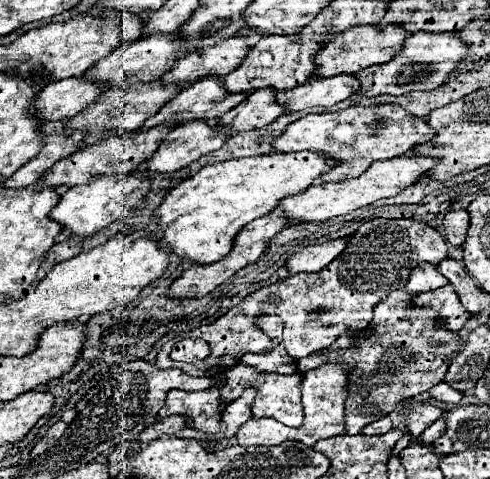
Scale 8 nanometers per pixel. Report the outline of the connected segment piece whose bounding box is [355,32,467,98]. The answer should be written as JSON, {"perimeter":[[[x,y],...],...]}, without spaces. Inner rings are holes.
{"perimeter":[[[419,32],[419,34],[407,36],[405,40],[407,42],[403,42],[401,52],[393,56],[387,64],[377,64],[355,74],[355,78],[361,84],[359,92],[363,96],[369,96],[369,98],[379,96],[379,94],[403,96],[407,94],[407,90],[425,90],[425,92],[435,90],[449,78],[453,68],[461,62],[461,58],[467,52],[467,44],[457,40],[453,32],[445,32],[445,34]]]}

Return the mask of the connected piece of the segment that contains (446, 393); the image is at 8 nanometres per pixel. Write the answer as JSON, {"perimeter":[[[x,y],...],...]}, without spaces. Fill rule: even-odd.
{"perimeter":[[[445,382],[435,384],[435,386],[429,390],[429,396],[431,396],[431,400],[439,400],[439,402],[445,402],[445,404],[453,404],[453,406],[457,406],[457,404],[461,402],[461,398],[463,398],[461,392],[453,390],[453,388],[451,388],[449,384],[445,384]]]}

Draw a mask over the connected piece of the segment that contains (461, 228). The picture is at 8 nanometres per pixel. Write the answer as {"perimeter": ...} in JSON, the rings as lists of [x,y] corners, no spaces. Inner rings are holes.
{"perimeter":[[[451,210],[451,212],[445,214],[445,218],[443,218],[443,232],[445,232],[447,242],[451,242],[453,246],[461,246],[465,242],[467,228],[469,228],[469,214],[467,214],[467,210]]]}

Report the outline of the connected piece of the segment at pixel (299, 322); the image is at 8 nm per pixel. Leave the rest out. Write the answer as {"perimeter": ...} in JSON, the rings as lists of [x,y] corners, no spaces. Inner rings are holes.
{"perimeter":[[[369,220],[363,222],[361,228],[349,238],[347,248],[327,266],[323,272],[307,274],[299,272],[289,278],[277,280],[271,286],[265,286],[253,294],[249,294],[245,300],[241,300],[237,306],[233,306],[225,316],[217,318],[209,326],[201,326],[193,332],[179,334],[173,340],[165,342],[155,358],[155,366],[159,368],[171,368],[177,366],[189,376],[215,376],[239,362],[239,358],[247,352],[267,352],[269,344],[265,344],[265,334],[255,328],[255,318],[261,314],[275,314],[281,316],[285,322],[283,342],[289,356],[295,360],[305,358],[311,352],[329,348],[339,334],[345,334],[347,330],[365,330],[373,318],[373,308],[379,302],[379,298],[385,298],[389,292],[395,292],[407,284],[407,278],[411,270],[421,264],[439,264],[447,258],[447,244],[443,236],[431,228],[425,222],[417,220]],[[325,306],[325,312],[311,322],[309,312]],[[185,336],[203,338],[211,346],[208,362],[197,364],[175,364],[169,358],[169,352],[175,342],[183,340]]]}

